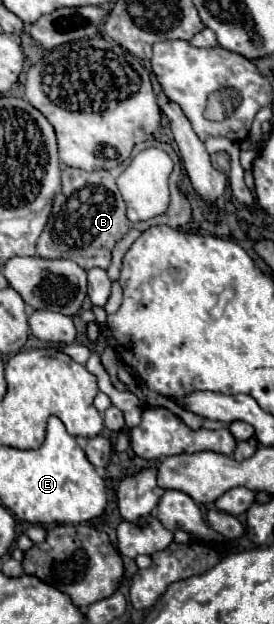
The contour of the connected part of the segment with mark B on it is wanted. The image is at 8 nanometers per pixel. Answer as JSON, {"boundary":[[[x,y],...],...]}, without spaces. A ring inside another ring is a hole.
{"boundary":[[[73,167],[63,169],[63,175],[61,175],[63,189],[55,197],[47,227],[37,241],[37,253],[41,257],[73,259],[83,269],[109,267],[113,245],[131,227],[135,227],[135,223],[131,223],[125,217],[125,201],[121,199],[119,187],[115,183],[119,173],[121,173],[121,167],[101,169],[101,171],[83,171]]]}

